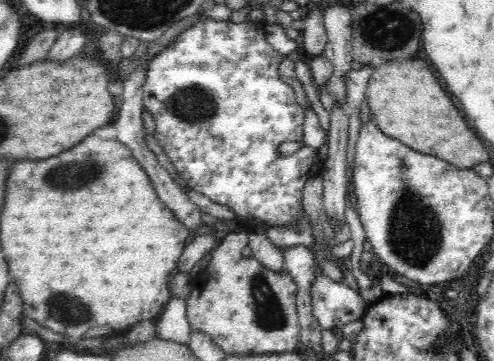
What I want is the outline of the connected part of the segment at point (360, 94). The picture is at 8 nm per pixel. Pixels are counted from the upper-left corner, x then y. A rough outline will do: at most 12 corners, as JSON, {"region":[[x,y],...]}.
{"region":[[373,65],[348,69],[344,96],[350,111],[360,111],[360,127],[368,119],[366,83]]}

